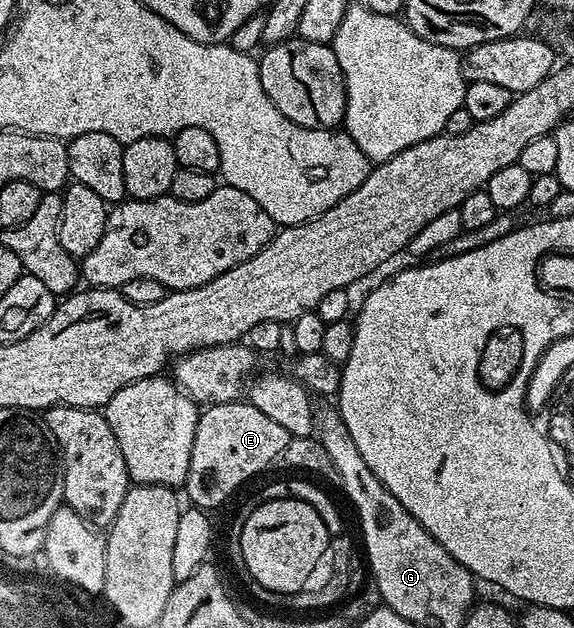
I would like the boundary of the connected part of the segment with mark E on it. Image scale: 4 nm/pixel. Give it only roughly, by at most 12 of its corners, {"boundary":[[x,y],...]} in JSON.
{"boundary":[[247,400],[201,409],[182,487],[212,512],[290,435]]}

